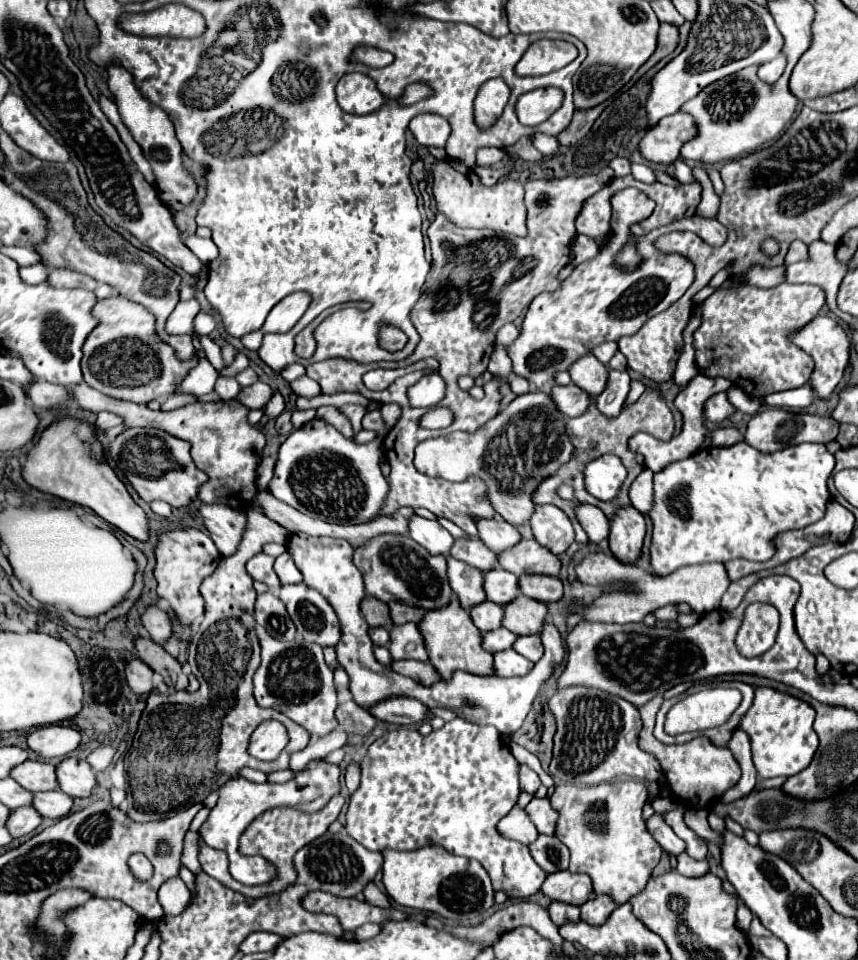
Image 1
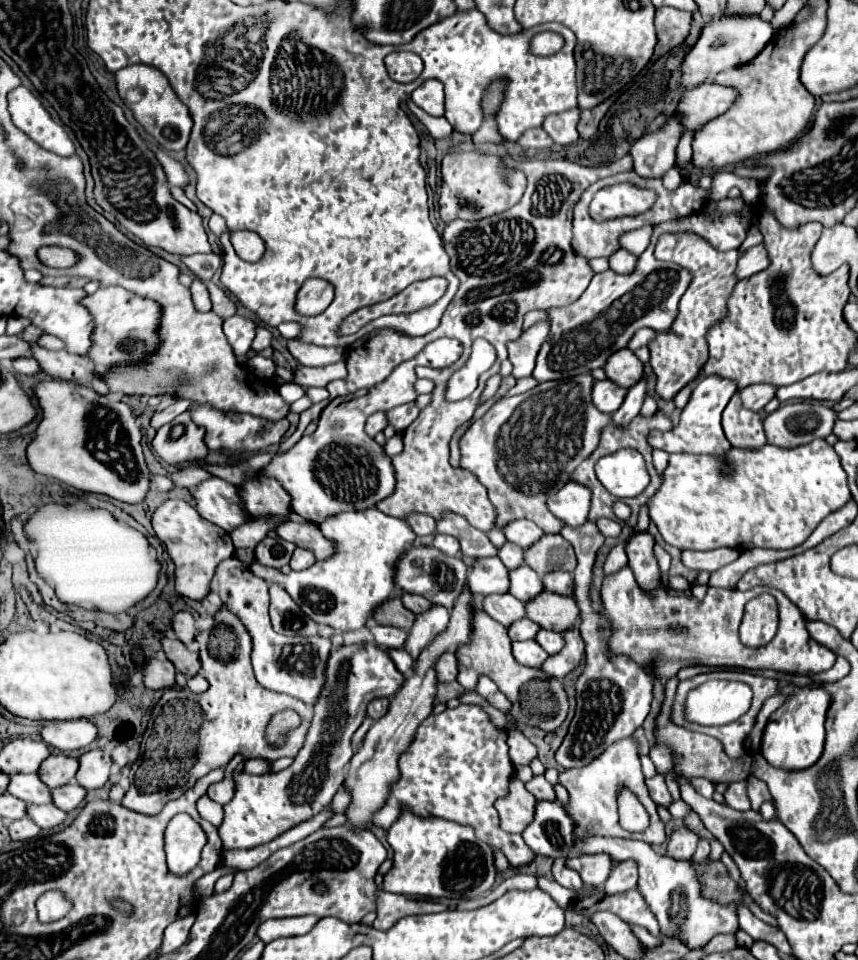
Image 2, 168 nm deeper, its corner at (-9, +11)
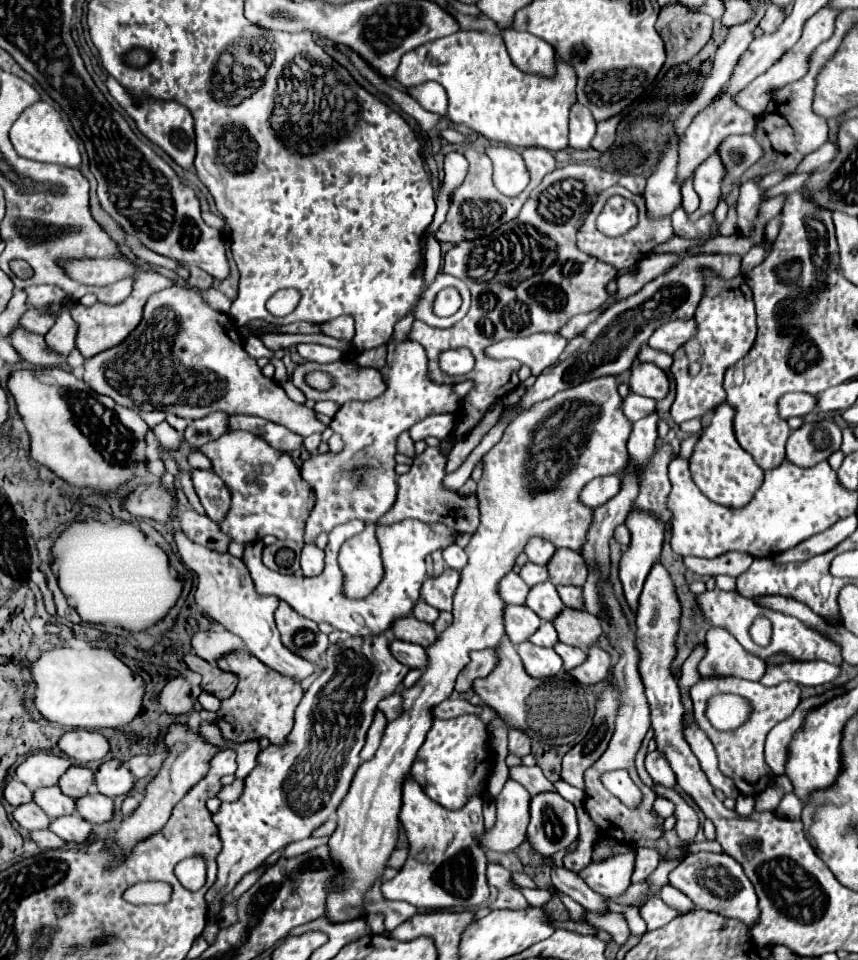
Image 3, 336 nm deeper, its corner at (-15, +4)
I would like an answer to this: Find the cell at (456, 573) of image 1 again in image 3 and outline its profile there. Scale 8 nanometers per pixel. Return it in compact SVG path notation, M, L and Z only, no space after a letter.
M510 571L506 573L502 579L500 579L500 585L498 585L498 593L500 597L506 601L506 603L512 603L512 605L524 605L524 599L528 595L530 587L524 585L524 581L518 577L518 573Z

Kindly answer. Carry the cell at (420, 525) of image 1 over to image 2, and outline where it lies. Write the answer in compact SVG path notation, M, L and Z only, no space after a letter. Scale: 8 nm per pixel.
M440 534L438 538L434 538L434 548L438 548L440 552L444 552L448 556L456 556L458 550L460 550L460 544L458 544L456 538L446 536L446 534Z

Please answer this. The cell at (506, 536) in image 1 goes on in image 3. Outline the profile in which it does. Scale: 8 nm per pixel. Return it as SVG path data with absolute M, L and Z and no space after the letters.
M530 537L528 545L524 547L524 553L528 555L528 559L538 565L546 565L554 555L554 551L556 547L550 541L544 541L542 537Z

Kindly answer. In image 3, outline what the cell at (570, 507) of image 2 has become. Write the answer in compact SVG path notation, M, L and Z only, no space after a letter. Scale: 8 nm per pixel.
M616 475L596 477L580 491L580 501L584 501L588 509L596 509L604 505L604 501L610 501L618 491L620 491L620 479Z

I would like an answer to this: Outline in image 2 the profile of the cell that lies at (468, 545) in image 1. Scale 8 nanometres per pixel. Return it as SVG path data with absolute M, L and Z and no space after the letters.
M506 542L500 550L498 550L498 558L504 562L504 566L508 570L516 570L518 566L524 564L524 550L514 546L512 542Z

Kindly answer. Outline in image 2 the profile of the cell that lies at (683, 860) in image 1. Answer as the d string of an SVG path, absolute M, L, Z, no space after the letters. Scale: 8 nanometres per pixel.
M678 826L678 828L674 828L674 832L668 838L666 856L674 858L674 860L688 860L696 850L698 840L700 840L700 836L696 832L692 832L688 826Z

